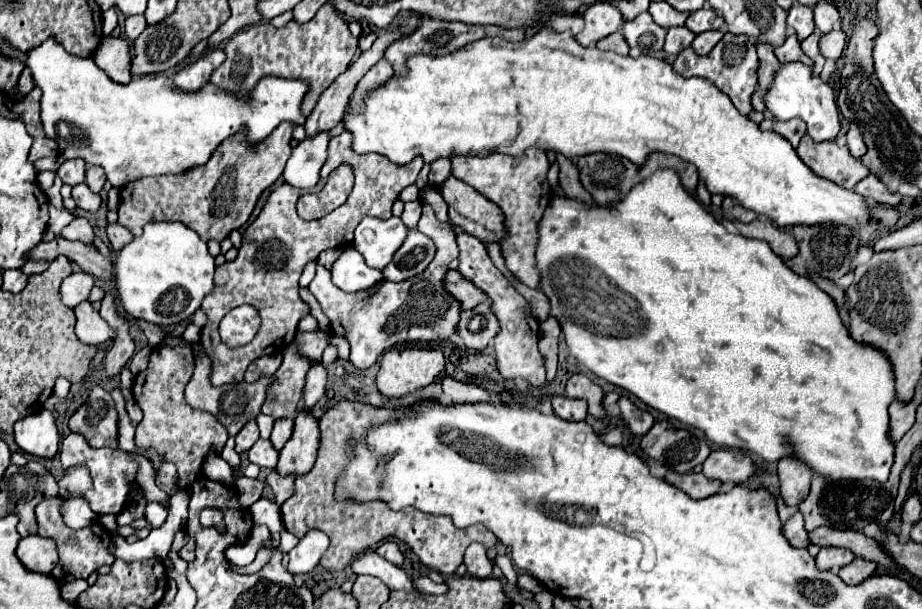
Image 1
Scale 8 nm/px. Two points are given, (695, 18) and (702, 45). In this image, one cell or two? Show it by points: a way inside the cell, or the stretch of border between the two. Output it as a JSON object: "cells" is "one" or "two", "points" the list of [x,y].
{"cells":"two","points":[[696,35],[699,35],[700,33],[705,33],[706,31],[720,30]]}

